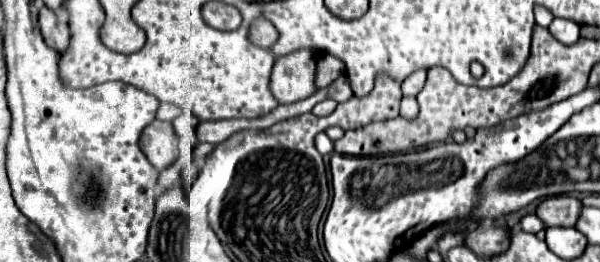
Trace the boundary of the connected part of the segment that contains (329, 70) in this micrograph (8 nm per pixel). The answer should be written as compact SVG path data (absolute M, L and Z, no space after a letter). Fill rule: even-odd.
M324 55L318 59L318 67L316 67L316 77L314 77L314 85L318 89L328 87L336 77L340 77L344 73L344 63L332 55Z

